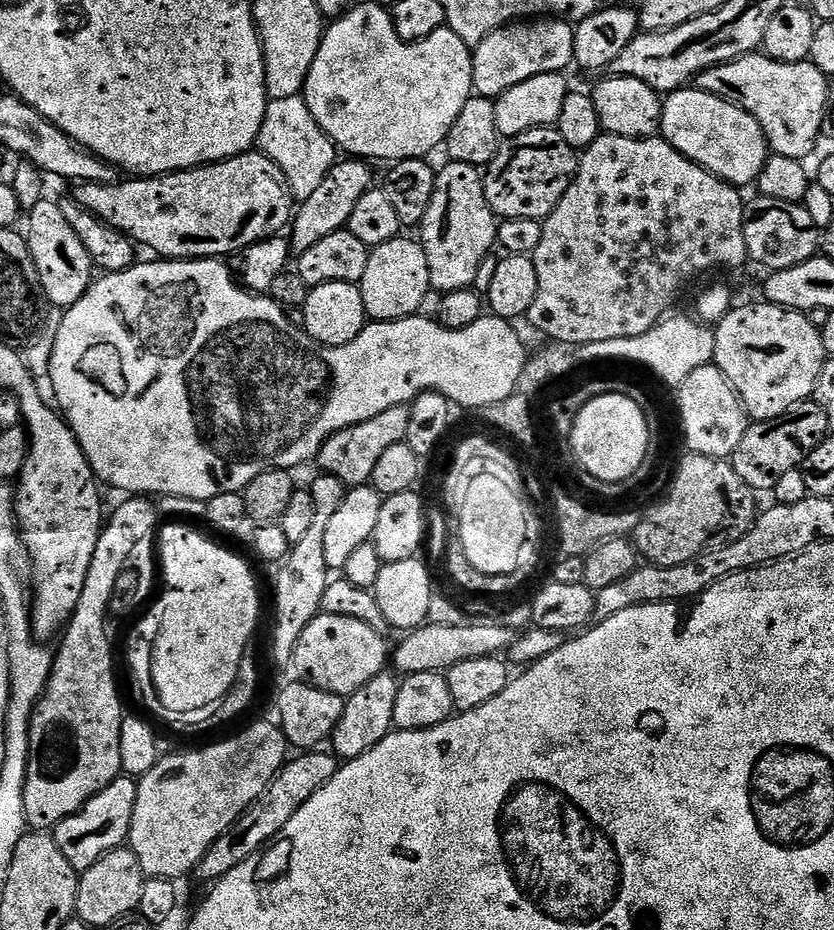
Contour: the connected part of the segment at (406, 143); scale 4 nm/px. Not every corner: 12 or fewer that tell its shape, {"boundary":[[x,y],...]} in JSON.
{"boundary":[[360,4],[302,97],[349,157],[419,160],[473,95],[441,26],[408,43]]}

